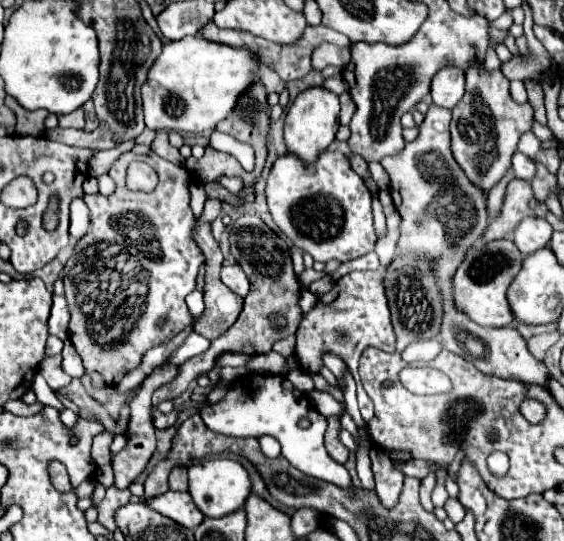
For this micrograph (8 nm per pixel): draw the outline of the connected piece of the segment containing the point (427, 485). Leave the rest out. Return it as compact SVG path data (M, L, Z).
M429 473L423 481L421 481L421 505L427 509L427 511L433 511L435 505L431 501L431 491L435 487L435 475Z

